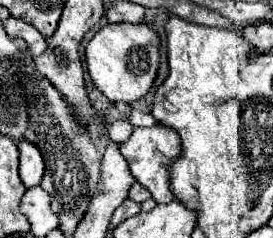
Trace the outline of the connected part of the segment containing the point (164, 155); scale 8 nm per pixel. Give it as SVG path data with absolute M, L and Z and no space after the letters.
M156 123L148 129L134 129L130 139L120 145L120 153L128 161L132 177L152 193L152 199L156 203L170 203L174 199L170 191L170 177L166 175L166 163L170 163L170 159L174 159L174 155L178 153L178 135L174 135L170 127L162 127L160 123Z

